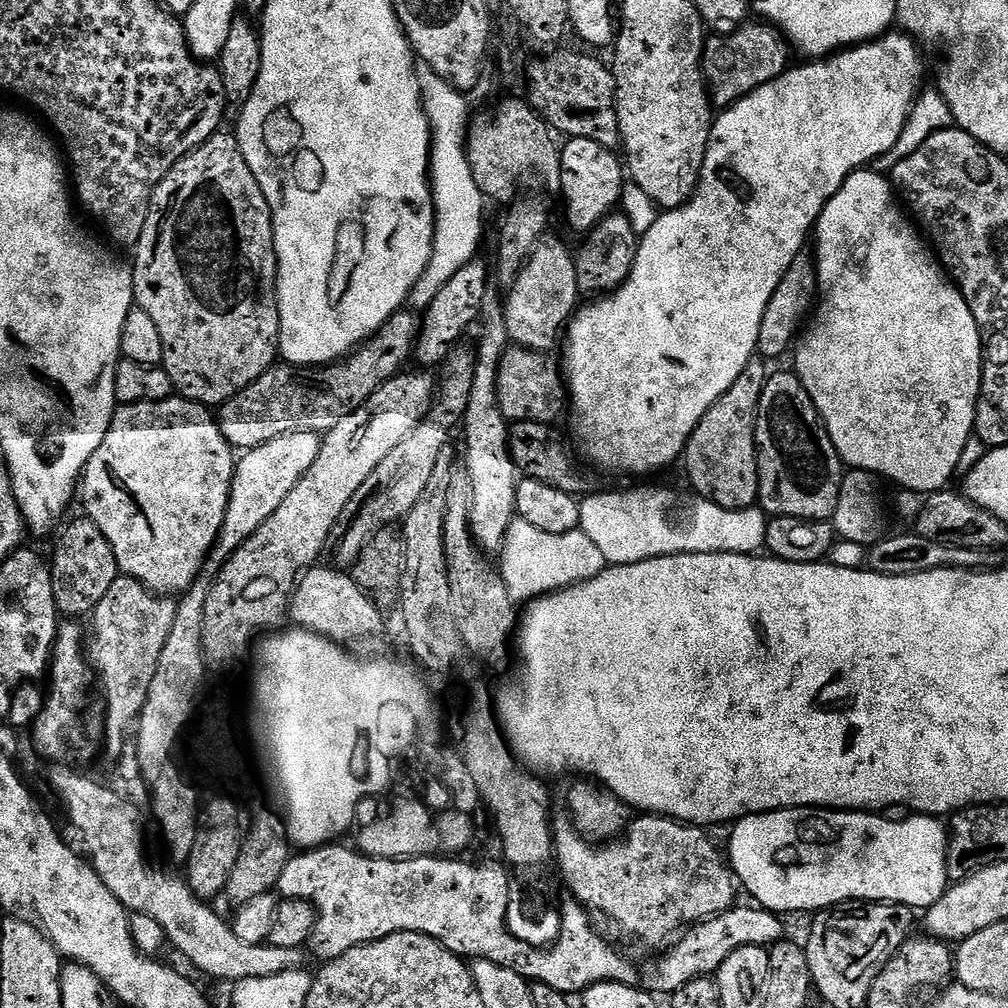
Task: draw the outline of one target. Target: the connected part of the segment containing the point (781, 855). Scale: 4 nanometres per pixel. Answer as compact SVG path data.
M779 808L776 812L757 812L745 816L743 820L735 821L732 837L728 840L726 856L730 867L738 881L739 887L744 888L753 896L755 903L771 912L785 914L784 912L809 912L815 914L823 909L831 908L834 904L847 904L849 902L883 902L885 904L905 904L913 910L926 910L934 902L942 898L945 888L950 881L946 870L946 854L948 853L949 833L939 819L935 816L909 815L909 820L887 820L887 815L873 814L868 810L833 810L831 808Z

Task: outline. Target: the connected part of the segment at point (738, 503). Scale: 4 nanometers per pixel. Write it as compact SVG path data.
M721 402L706 410L684 447L682 465L688 471L688 480L699 499L708 500L726 510L742 510L753 507L760 499L756 404L728 403Z

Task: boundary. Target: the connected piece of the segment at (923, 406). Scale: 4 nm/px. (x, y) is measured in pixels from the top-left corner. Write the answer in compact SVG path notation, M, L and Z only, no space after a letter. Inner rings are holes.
M861 170L848 176L838 190L838 194L834 194L834 198L828 200L828 205L822 210L820 219L816 222L814 263L818 292L822 300L824 296L824 304L815 305L814 315L795 345L794 371L796 377L802 382L806 394L810 394L814 406L820 411L820 417L824 419L824 424L828 427L830 438L841 460L849 469L870 472L873 476L883 478L885 481L893 480L894 483L900 484L896 486L910 492L921 494L938 492L951 485L948 483L951 482L952 475L960 468L962 450L974 436L976 399L980 396L980 378L984 374L984 345L980 342L980 327L966 298L956 287L944 265L934 255L933 249L918 231L917 225L907 215L904 217L900 213L901 205L894 195L893 185L885 177L884 181L878 173L872 171Z

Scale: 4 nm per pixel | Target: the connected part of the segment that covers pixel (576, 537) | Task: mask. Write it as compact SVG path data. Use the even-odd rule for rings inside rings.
M520 517L511 522L498 554L498 571L507 584L510 596L524 604L570 585L597 577L608 567L606 559L586 533L580 529L568 534L547 534L535 529Z

